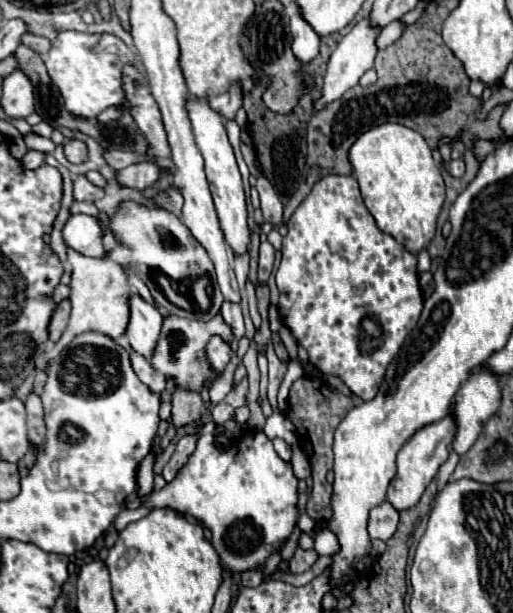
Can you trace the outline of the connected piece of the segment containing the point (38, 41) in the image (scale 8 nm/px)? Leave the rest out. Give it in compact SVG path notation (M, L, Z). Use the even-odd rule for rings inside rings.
M26 34L22 36L22 44L32 48L34 52L38 52L40 56L46 56L48 50L50 50L50 40L44 38L44 36L36 36L36 34Z

